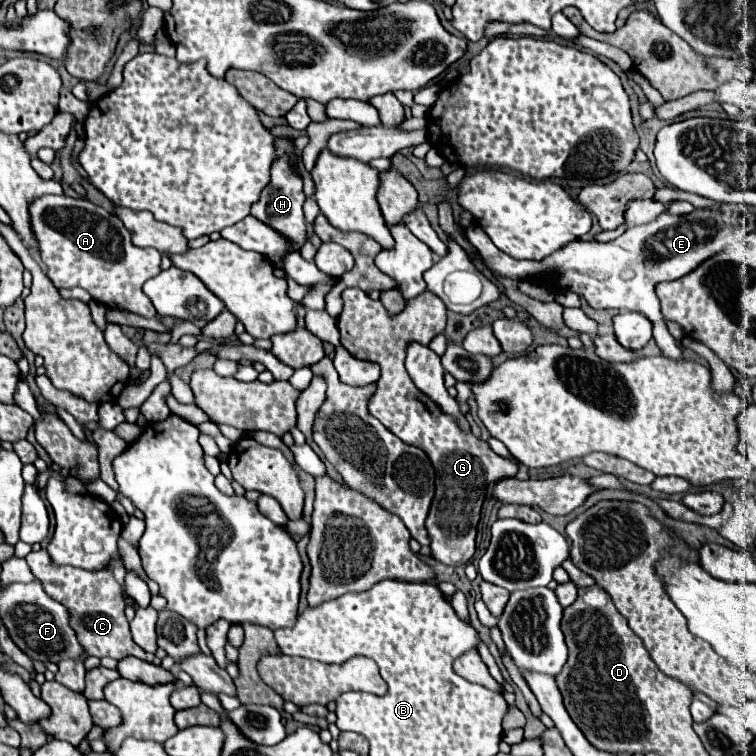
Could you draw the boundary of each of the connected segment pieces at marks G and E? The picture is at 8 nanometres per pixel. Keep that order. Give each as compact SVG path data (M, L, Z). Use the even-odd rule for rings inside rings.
M345 289L341 299L343 309L337 317L341 345L355 359L375 361L381 365L377 391L369 401L371 415L375 415L407 445L423 449L437 471L435 497L425 521L431 539L431 557L451 567L465 565L475 553L477 521L487 483L495 483L501 477L513 477L519 469L519 463L493 453L493 449L473 433L463 433L451 415L443 413L441 407L435 405L435 401L431 401L425 393L419 393L403 367L405 345L409 341L429 345L429 341L445 329L447 307L431 291L425 291L419 297L407 301L399 315L389 315L381 301L373 301L361 289Z
M695 209L687 217L673 217L669 213L663 213L653 223L633 227L621 237L607 243L583 239L573 241L571 245L565 245L555 255L545 257L543 261L519 261L509 257L491 243L491 239L487 237L487 233L483 233L483 229L479 229L479 225L471 225L471 231L467 231L467 239L481 253L483 263L489 267L489 271L499 279L507 277L515 281L529 281L531 277L541 277L549 285L557 285L565 291L573 291L579 297L585 297L585 301L593 309L613 307L641 311L653 323L653 337L663 357L681 361L683 351L673 335L667 331L665 319L657 307L655 285L687 275L701 261L725 249L739 235L745 237L753 229L755 217L751 213L745 213L741 219L729 213L721 213L719 209Z

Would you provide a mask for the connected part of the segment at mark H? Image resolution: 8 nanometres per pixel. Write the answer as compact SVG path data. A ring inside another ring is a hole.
M275 137L273 141L275 147L275 161L271 165L271 181L267 189L263 189L259 201L255 207L251 207L251 215L257 217L259 221L271 225L275 231L285 235L295 249L301 249L305 241L305 217L303 217L303 179L297 175L297 163L299 157L295 153L295 139L291 137Z

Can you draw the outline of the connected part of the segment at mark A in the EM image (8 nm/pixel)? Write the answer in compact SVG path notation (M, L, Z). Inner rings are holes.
M43 195L31 203L29 213L39 241L41 261L57 289L83 287L105 307L155 317L155 307L143 293L143 283L161 271L161 253L133 245L131 231L117 215L93 205L89 199L73 199L67 195Z

